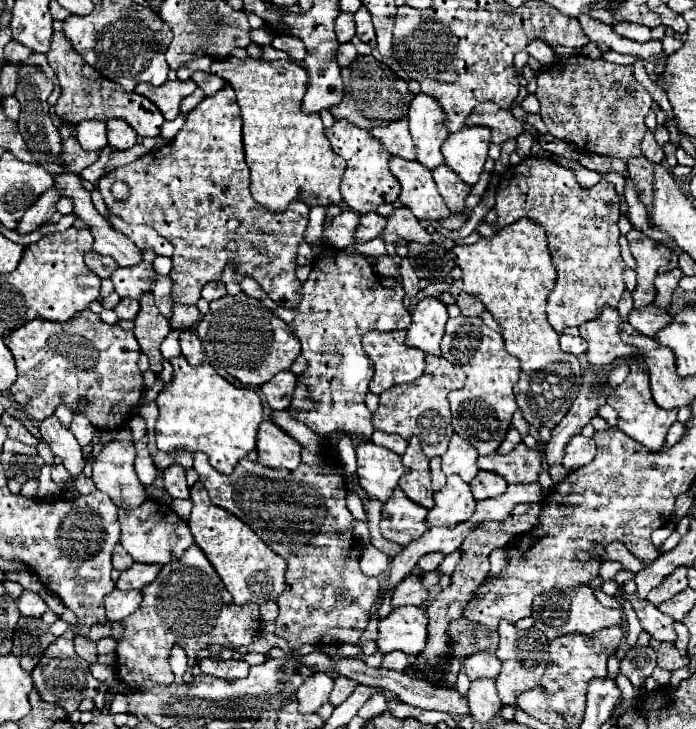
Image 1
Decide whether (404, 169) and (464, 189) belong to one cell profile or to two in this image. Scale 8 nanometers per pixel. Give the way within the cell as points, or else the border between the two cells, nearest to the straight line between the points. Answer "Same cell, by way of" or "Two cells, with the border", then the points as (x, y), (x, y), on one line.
Two cells, with the border (432, 171), (433, 179), (436, 183), (438, 192), (440, 193), (440, 196), (444, 199), (445, 205), (448, 205), (448, 208), (450, 209), (451, 213)

